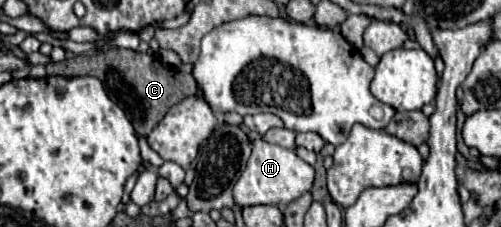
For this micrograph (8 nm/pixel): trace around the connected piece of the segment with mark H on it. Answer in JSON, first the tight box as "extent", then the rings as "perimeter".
{"extent":[234,138,314,208],"perimeter":[[[262,138],[252,142],[252,156],[248,160],[246,172],[238,178],[234,186],[234,200],[240,206],[254,206],[254,204],[274,204],[284,208],[292,200],[300,198],[304,192],[312,188],[314,182],[314,168],[306,164],[302,158],[296,156],[294,150],[268,144]]]}

